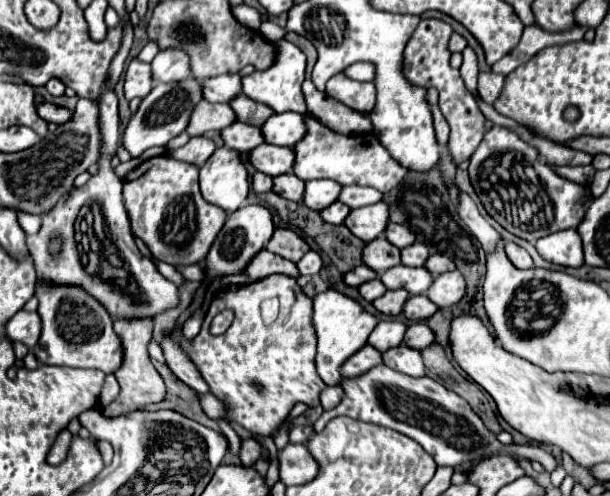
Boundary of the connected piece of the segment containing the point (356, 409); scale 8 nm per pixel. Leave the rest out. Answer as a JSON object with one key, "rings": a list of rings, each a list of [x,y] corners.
{"rings":[[[380,364],[374,366],[372,370],[364,372],[358,378],[342,378],[340,386],[344,390],[342,402],[326,410],[314,424],[314,432],[322,432],[324,426],[338,418],[338,416],[348,416],[360,422],[372,422],[384,428],[392,428],[412,440],[416,440],[432,458],[438,466],[458,466],[458,464],[472,464],[480,462],[482,458],[490,454],[498,454],[506,448],[506,452],[526,458],[526,460],[536,460],[544,466],[546,472],[554,472],[558,462],[556,458],[542,450],[540,446],[504,446],[500,444],[494,434],[484,426],[484,422],[474,414],[470,404],[460,398],[458,394],[446,390],[442,384],[434,382],[428,376],[422,378],[412,378],[408,374],[390,370],[388,366]]]}

